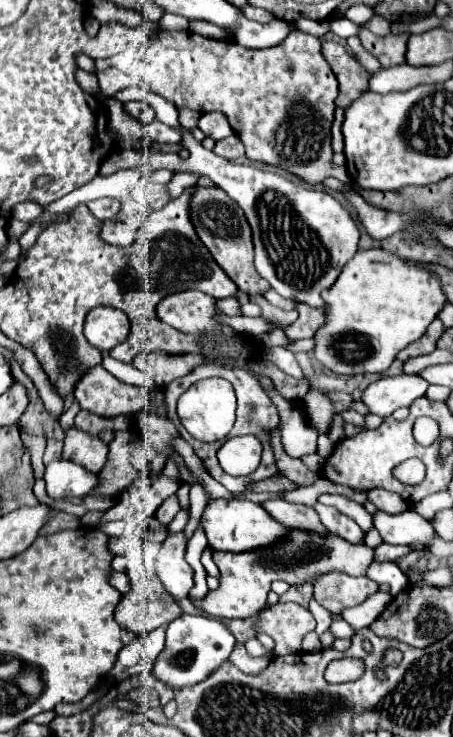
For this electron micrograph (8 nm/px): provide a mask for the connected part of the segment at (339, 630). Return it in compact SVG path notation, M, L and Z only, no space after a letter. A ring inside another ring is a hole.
M344 620L333 621L330 631L336 639L351 639L355 633L354 629Z

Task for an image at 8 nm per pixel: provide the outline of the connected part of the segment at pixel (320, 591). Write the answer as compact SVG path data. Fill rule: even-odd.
M342 572L324 574L314 580L314 600L330 612L342 612L344 608L358 606L376 590L378 584L366 576L354 578Z

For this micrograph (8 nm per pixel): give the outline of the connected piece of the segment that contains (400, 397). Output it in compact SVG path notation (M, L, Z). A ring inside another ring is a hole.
M398 374L386 376L370 384L364 394L362 402L368 406L370 414L376 416L390 416L400 406L410 406L416 398L424 396L428 382L418 374Z

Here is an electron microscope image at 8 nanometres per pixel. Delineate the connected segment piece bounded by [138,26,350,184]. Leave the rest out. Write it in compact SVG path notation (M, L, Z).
M292 26L292 32L288 34L288 38L282 44L278 44L274 48L268 48L268 50L244 50L242 46L236 46L236 42L232 42L232 40L208 40L208 38L202 38L202 36L198 36L198 34L190 32L190 30L172 30L172 32L162 30L162 32L156 32L156 36L146 46L146 50L144 50L144 70L142 70L142 74L138 74L138 78L140 78L140 82L138 82L140 88L164 96L176 108L192 108L192 110L200 113L212 111L223 113L234 133L238 134L236 130L240 130L238 138L244 142L244 146L246 146L246 158L252 160L252 162L264 162L264 164L270 164L270 166L276 166L278 164L280 168L284 168L286 172L302 178L308 184L320 184L328 176L334 176L334 178L338 178L344 184L350 182L350 176L348 176L346 168L332 166L332 150L330 150L332 148L332 144L330 144L330 124L332 124L332 110L336 108L334 106L334 100L338 96L338 80L336 80L334 72L330 70L328 62L324 60L322 52L320 52L320 40L314 38L314 36L310 36L310 34L304 34L304 32L296 30L294 26Z

